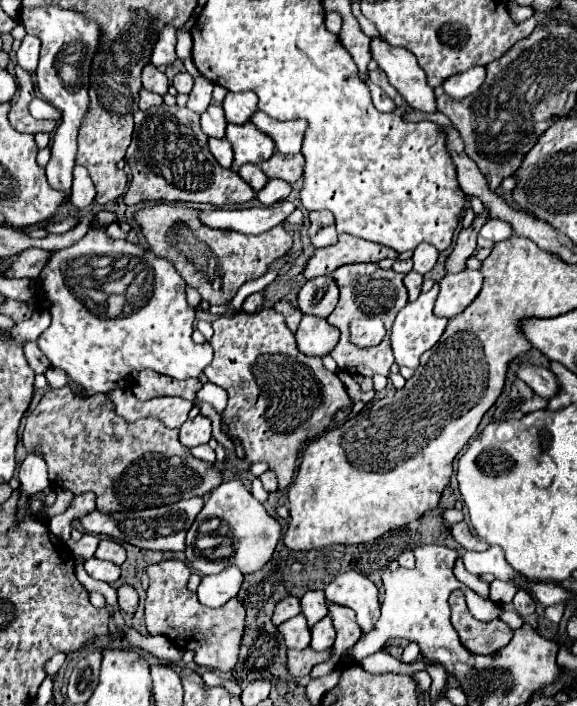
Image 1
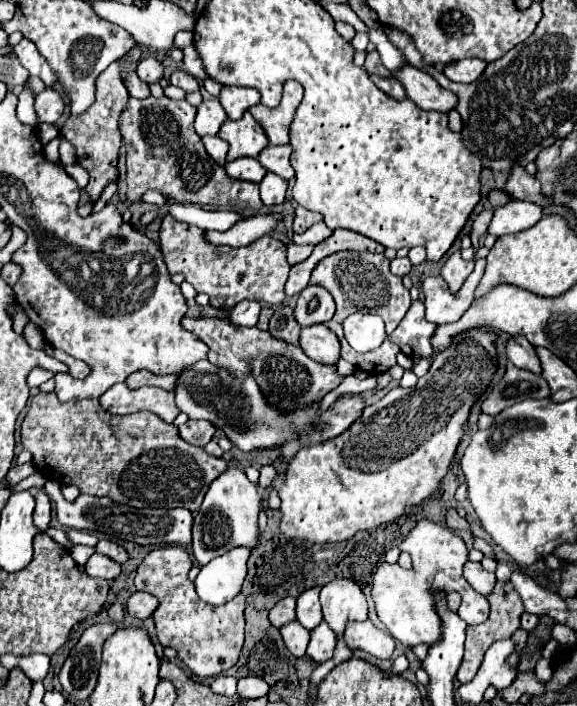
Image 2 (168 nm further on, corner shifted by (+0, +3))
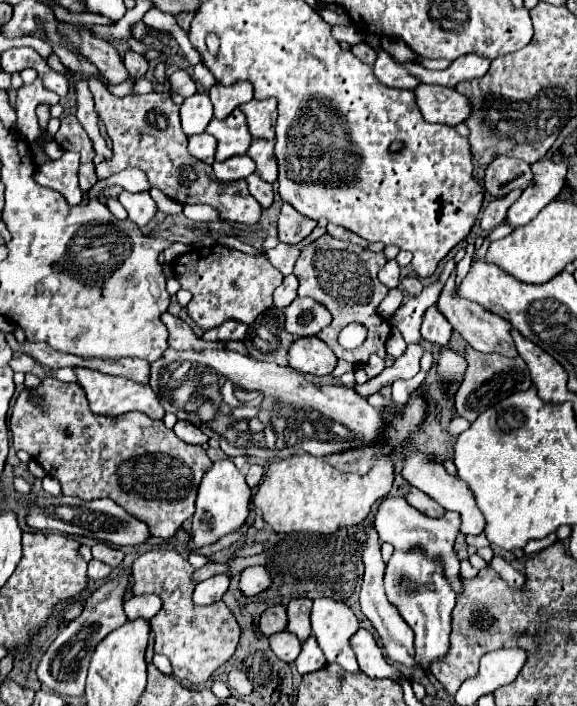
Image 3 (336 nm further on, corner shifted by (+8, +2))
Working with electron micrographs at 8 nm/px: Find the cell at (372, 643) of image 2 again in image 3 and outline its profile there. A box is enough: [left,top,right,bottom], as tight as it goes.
[352,628,412,684]

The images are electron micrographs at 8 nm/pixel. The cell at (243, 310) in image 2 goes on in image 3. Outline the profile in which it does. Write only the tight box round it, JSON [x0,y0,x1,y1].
[202,322,248,342]

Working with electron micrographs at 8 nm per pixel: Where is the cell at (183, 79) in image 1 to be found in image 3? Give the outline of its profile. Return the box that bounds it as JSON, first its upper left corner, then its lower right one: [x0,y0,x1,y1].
[170,70,198,98]

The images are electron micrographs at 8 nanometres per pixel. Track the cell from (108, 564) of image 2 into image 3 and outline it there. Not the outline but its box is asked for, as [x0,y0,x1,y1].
[88,560,112,580]

